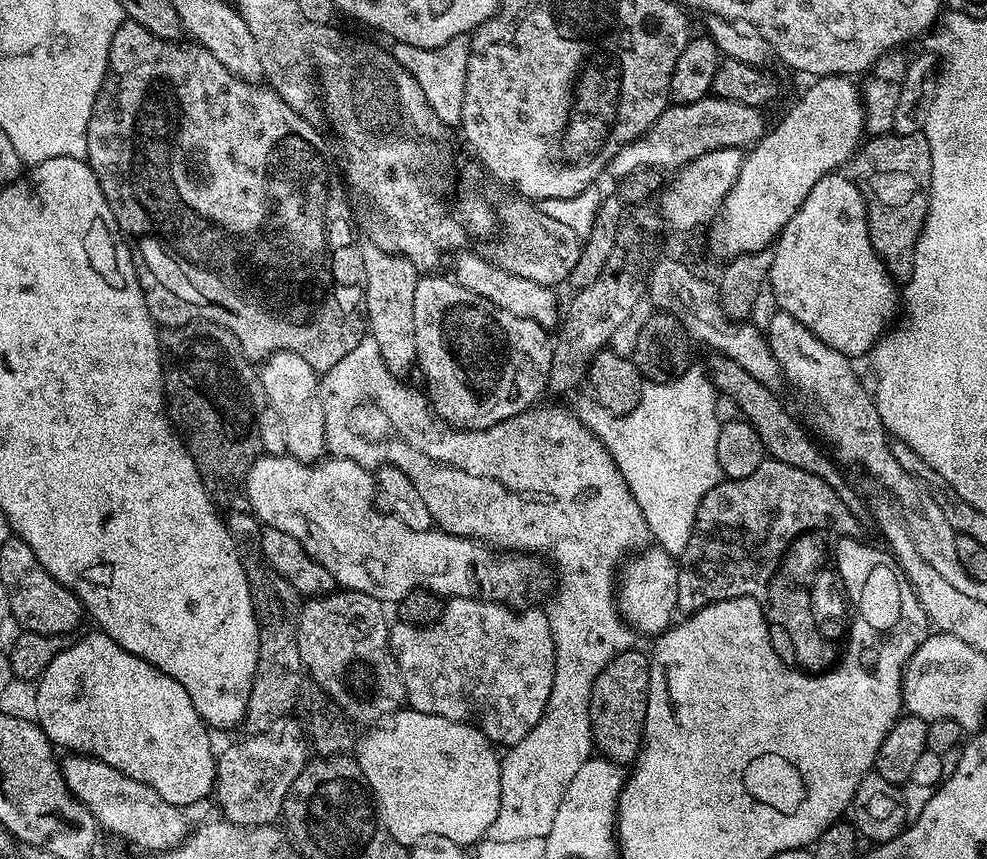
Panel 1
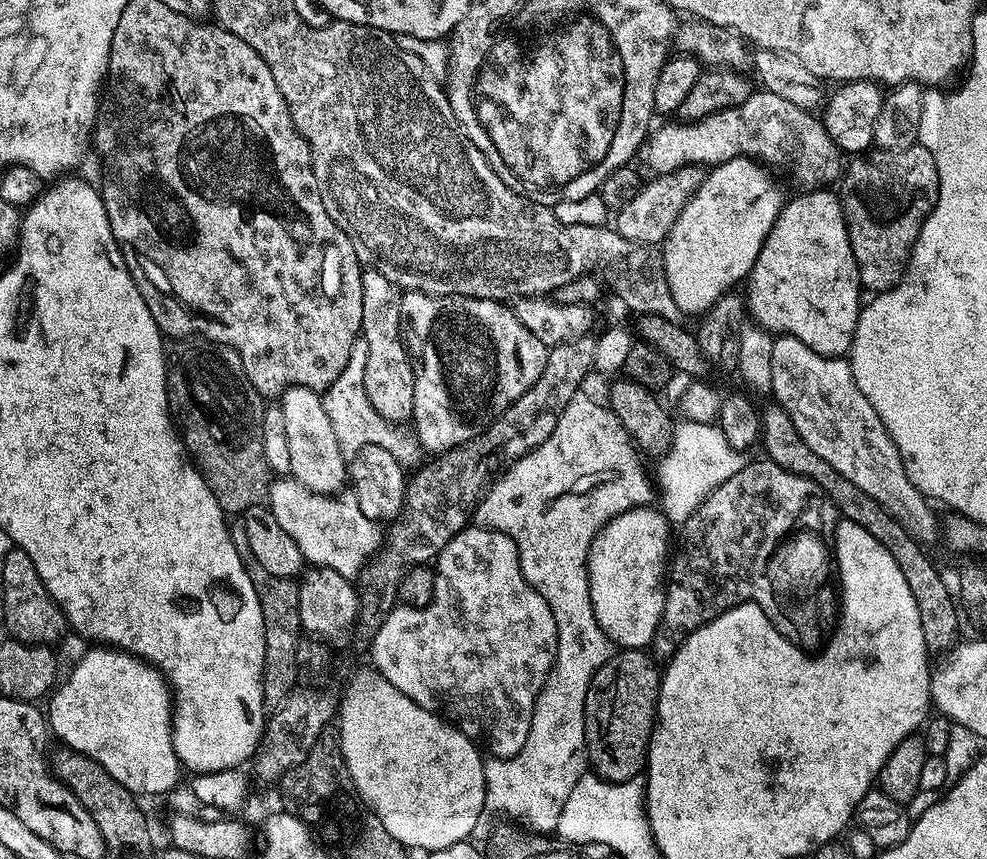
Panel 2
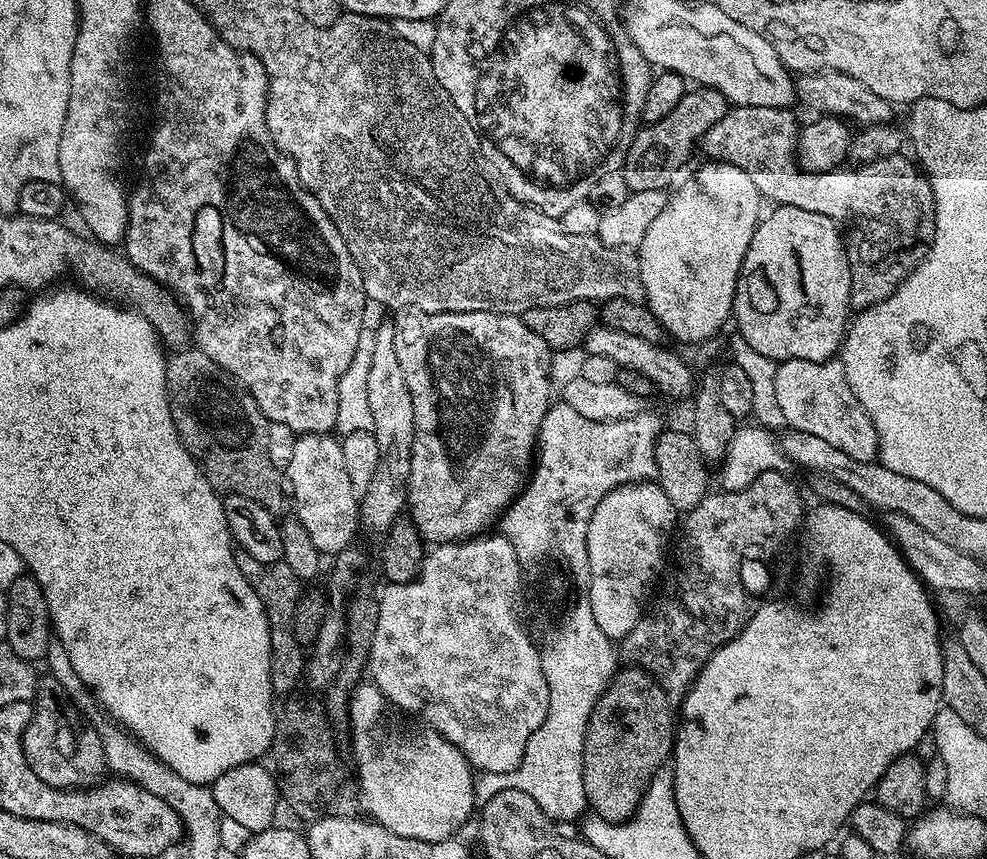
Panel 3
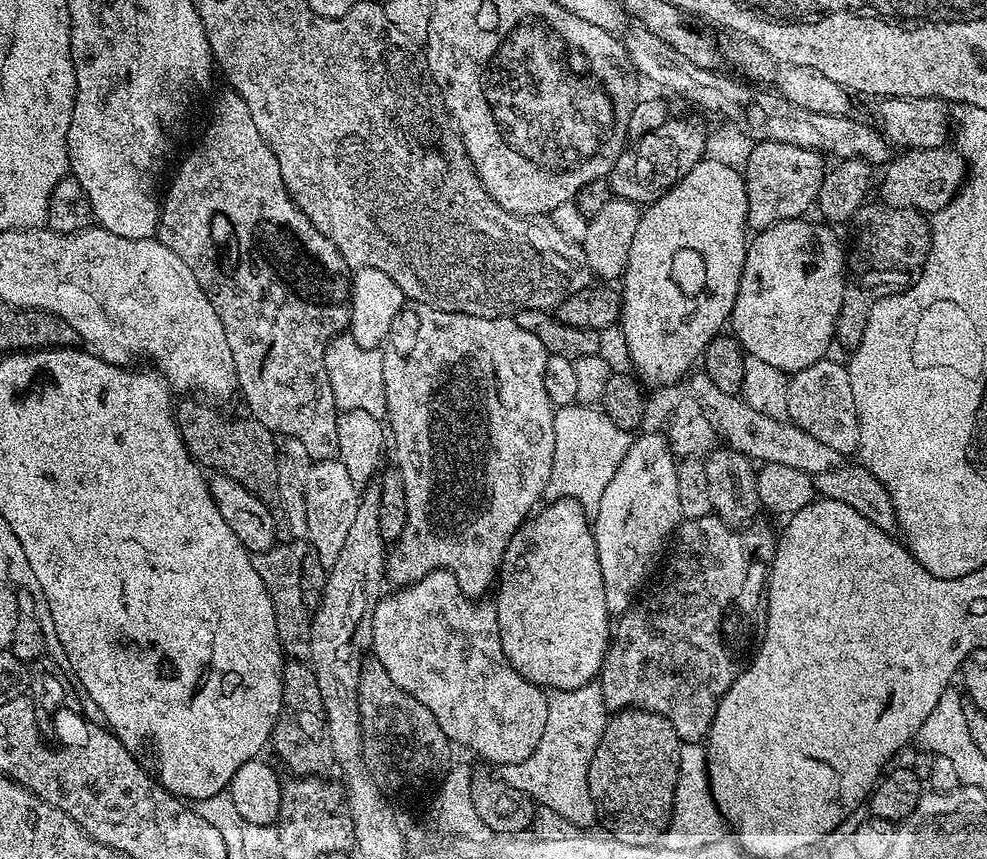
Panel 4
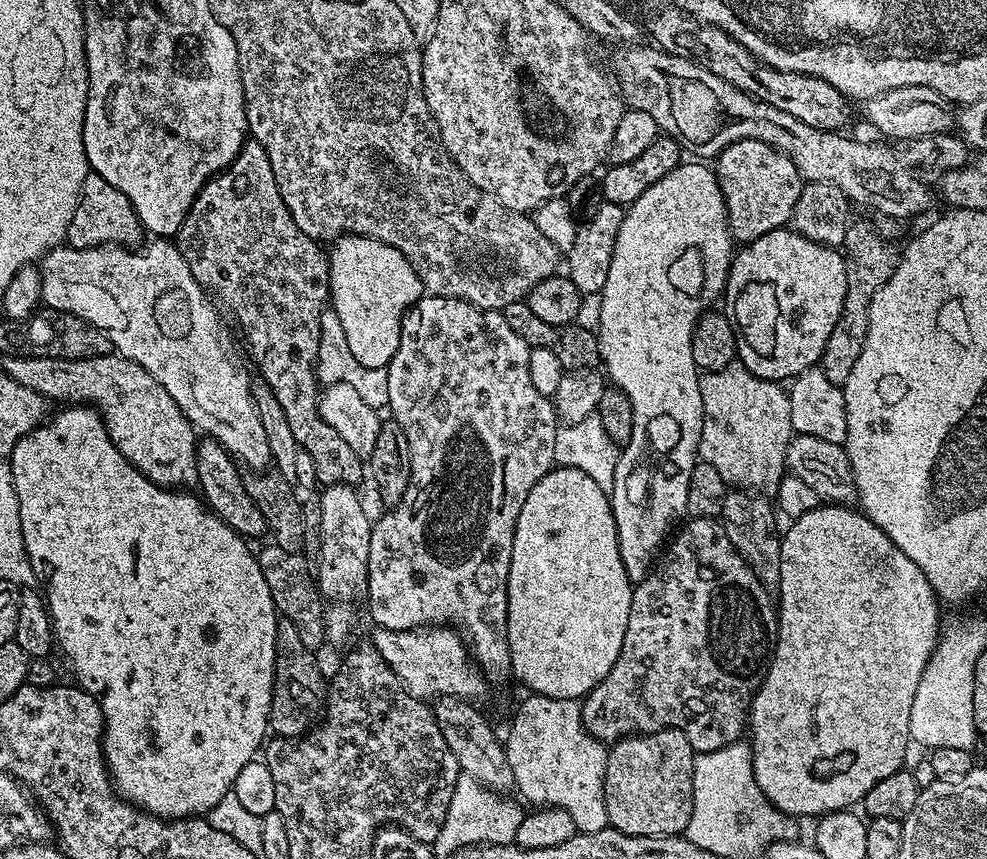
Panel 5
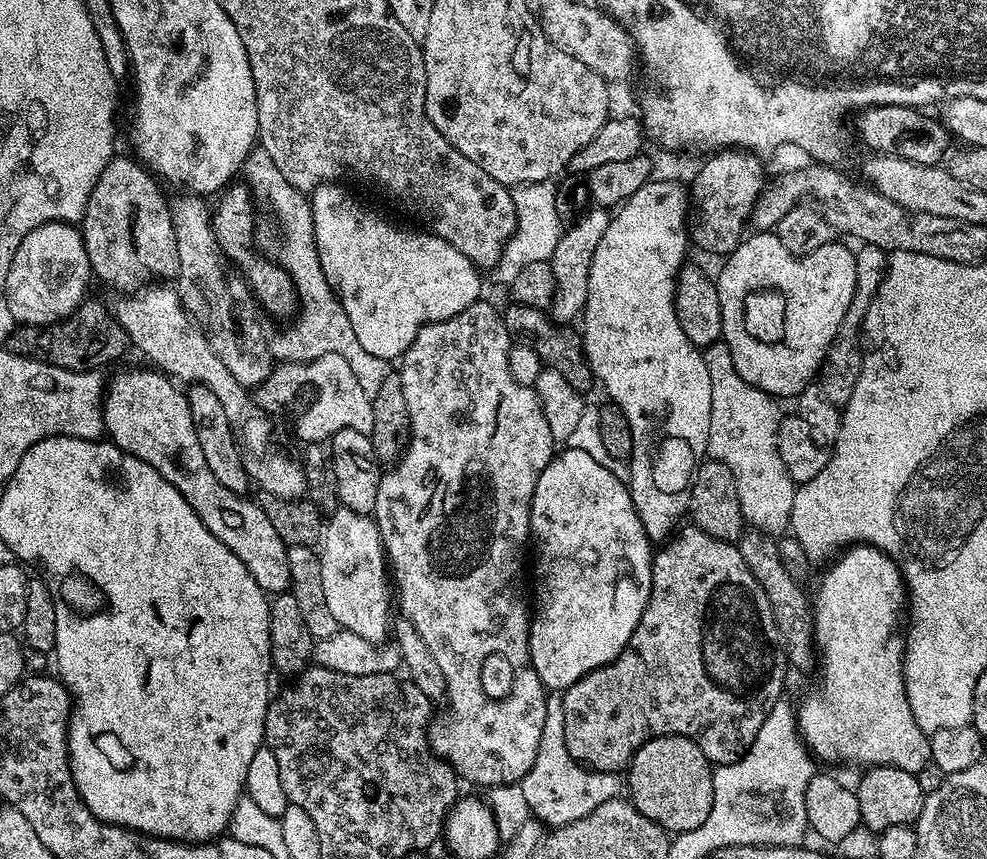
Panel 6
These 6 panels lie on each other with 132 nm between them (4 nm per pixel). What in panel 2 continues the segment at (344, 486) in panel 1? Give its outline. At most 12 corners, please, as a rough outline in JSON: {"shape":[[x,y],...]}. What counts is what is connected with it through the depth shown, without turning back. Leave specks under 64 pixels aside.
{"shape":[[271,481],[267,503],[309,565],[356,578],[382,542],[355,495]]}

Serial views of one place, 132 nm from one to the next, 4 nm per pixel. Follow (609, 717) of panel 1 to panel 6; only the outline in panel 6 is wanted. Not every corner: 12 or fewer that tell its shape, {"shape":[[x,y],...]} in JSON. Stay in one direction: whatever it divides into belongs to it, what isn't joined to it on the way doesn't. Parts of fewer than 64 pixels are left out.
{"shape":[[653,736],[626,796],[669,834],[710,818],[712,761],[685,736]]}

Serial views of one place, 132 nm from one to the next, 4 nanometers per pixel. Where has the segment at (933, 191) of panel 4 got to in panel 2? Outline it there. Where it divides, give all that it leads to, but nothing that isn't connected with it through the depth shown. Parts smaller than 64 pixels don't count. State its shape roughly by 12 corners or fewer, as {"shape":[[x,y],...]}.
{"shape":[[756,90],[668,122],[643,145],[659,174],[747,156],[797,189],[841,179],[821,117]]}

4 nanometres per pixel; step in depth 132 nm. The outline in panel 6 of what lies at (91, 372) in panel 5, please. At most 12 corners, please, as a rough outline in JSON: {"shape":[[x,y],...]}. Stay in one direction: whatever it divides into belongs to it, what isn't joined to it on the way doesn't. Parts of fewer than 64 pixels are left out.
{"shape":[[165,373],[107,381],[107,439],[154,466],[263,592],[289,545],[210,474],[187,395]]}

